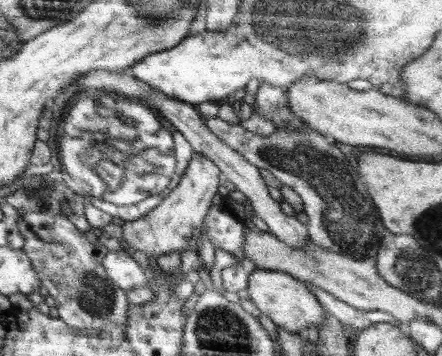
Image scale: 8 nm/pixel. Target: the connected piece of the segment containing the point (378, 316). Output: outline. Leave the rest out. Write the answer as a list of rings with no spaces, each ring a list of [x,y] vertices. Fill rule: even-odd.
[[[313,284],[307,285],[317,294],[318,300],[322,303],[322,307],[326,309],[331,316],[340,320],[343,325],[348,324],[351,327],[363,331],[365,328],[369,328],[369,326],[374,326],[374,324],[387,322],[393,323],[394,326],[406,330],[404,325],[397,320],[397,318],[394,318],[387,312],[381,310],[362,311],[358,308],[353,308],[353,306],[349,306],[349,304],[336,299],[331,293],[317,286],[313,286]]]

